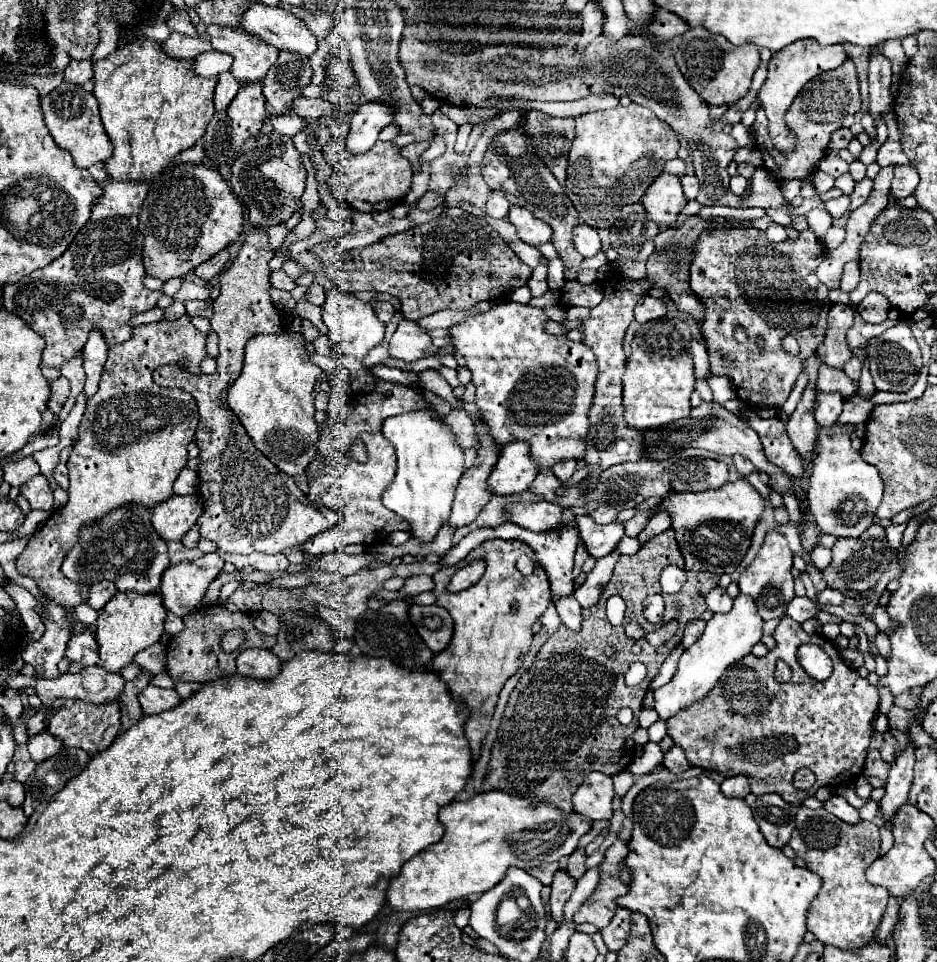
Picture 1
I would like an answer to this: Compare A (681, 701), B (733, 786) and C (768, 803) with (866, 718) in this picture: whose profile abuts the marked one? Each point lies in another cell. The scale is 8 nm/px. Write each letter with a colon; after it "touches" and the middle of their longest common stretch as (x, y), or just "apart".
A: touches (711, 689)
B: touches (745, 776)
C: touches (779, 796)

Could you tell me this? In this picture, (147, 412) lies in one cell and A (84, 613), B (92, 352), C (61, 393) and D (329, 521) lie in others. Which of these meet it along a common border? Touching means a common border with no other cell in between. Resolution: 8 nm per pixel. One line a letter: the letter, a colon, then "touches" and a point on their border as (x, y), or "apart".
A: touches (75, 607)
B: touches (101, 373)
C: apart
D: touches (171, 364)

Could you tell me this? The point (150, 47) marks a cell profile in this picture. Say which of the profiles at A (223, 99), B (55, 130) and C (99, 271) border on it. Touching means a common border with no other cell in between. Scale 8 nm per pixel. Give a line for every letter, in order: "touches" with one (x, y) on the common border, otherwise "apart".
A: touches (213, 94)
B: touches (103, 126)
C: touches (128, 181)

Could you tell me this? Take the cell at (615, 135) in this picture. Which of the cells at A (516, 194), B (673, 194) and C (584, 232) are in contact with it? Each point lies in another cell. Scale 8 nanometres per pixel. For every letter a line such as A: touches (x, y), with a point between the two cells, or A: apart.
A: touches (573, 204)
B: touches (650, 184)
C: touches (589, 225)

